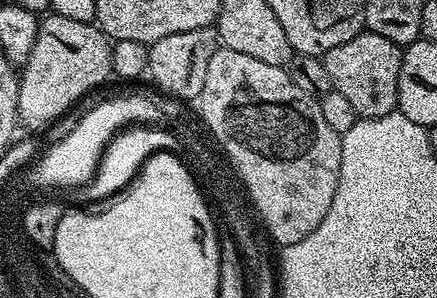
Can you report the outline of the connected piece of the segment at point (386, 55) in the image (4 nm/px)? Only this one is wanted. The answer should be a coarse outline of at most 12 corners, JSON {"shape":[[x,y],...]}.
{"shape":[[363,31],[323,62],[358,118],[397,109],[402,46]]}

